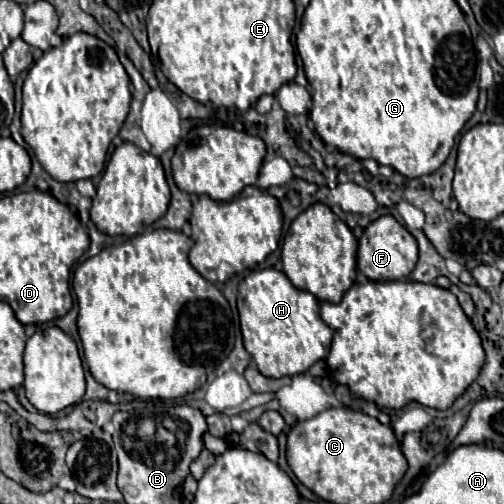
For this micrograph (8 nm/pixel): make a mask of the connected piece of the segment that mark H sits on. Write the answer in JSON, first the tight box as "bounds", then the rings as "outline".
{"bounds":[237,268,331,378],"outline":[[[275,268],[251,272],[241,284],[237,292],[237,310],[239,312],[239,326],[243,334],[245,350],[253,356],[259,372],[267,378],[283,378],[307,372],[315,362],[323,360],[331,348],[331,328],[323,324],[319,316],[319,302],[309,292],[297,290],[283,272]]]}

